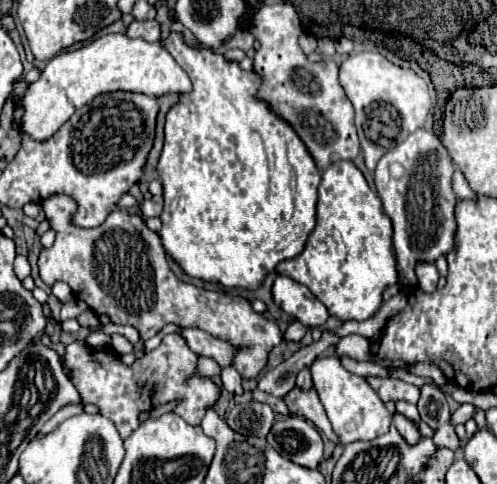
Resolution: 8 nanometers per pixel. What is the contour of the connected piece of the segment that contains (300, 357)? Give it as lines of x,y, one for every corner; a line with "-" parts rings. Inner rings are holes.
323,332
323,338
319,342
313,342
311,346
301,348
299,352
295,352
291,358
287,358
285,362
281,362
277,368
269,370
257,384
259,390
273,394
277,398
283,398
293,386
295,386
295,376
299,374
299,370
303,370
307,366
305,360
313,362
327,346
337,344
337,336
333,332

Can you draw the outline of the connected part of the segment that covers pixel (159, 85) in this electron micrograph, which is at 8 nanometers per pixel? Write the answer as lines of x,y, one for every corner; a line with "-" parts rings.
107,34
83,48
67,50
51,58
39,80
31,82
25,96
15,102
15,108
23,114
21,124
13,122
13,128
29,134
37,142
45,142
75,114
77,106
85,106
95,96
117,90
143,92
157,98
167,92
189,92
191,80
173,56
161,48
161,42
149,44
141,38
131,40
125,34

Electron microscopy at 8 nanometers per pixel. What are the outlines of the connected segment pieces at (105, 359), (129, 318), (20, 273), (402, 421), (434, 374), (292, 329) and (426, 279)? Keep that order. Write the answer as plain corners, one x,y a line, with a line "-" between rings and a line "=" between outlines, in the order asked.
167,334
155,350
145,352
143,358
137,358
131,366
123,364
111,346
89,348
83,340
67,344
63,356
65,370
79,390
83,404
95,404
99,414
113,420
123,440
141,426
141,412
151,412
173,400
179,402
173,410
177,416
191,426
201,424
207,408
219,400
221,388
211,378
197,374
197,360
199,356
187,346
181,334
=
55,194
41,206
47,222
57,232
53,246
43,248
39,254
41,280
49,286
59,280
67,282
75,298
87,302
97,316
107,314
115,324
131,324
143,340
155,336
169,322
225,338
241,346
241,360
235,360
233,368
243,378
255,378
265,368
269,350
283,340
279,326
255,312
249,300
179,280
167,264
159,234
149,230
139,214
113,210
97,228
75,228
71,226
71,218
77,204
72,198
=
17,256
15,258
15,274
19,280
27,278
31,274
31,266
29,266
29,260
25,256
=
395,414
393,416
393,424
395,424
395,428
399,430
399,434
405,438
405,442
409,444
409,446
415,446
417,442
419,442
419,434
417,434
417,428
413,426
413,422
409,422
405,416
401,416
401,414
=
415,363
412,365
412,373
420,377
431,378
437,386
442,386
449,382
442,371
433,364
=
293,320
293,322
289,324
287,332
285,332
285,338
287,338
287,340
297,342
297,340
301,340
301,338
305,336
305,332
307,332
307,328
305,328
305,326
303,326
299,320
=
417,262
417,266
415,266
415,272
417,272
419,286
421,286
425,292
433,292
433,290
437,288
439,274
437,274
437,268
435,268
435,264
429,264
429,262

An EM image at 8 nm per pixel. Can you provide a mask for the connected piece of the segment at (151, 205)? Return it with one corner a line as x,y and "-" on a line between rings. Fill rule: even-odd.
159,194
159,196
153,196
151,200
145,200
143,206
141,206
141,212
147,214
149,218
151,218
151,216
159,216
159,214
163,212
163,196

